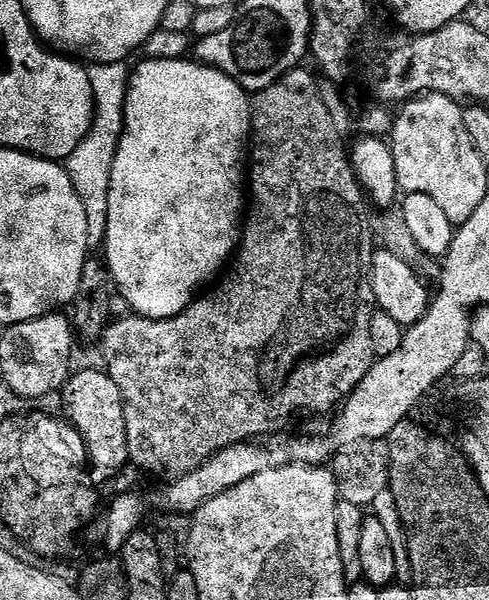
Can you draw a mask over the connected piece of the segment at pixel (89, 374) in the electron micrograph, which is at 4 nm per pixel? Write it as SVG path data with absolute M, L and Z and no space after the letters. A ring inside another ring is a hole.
M102 369L75 370L66 380L60 398L62 407L66 410L65 418L84 441L89 466L93 470L95 467L102 475L118 475L128 467L128 429L124 421L124 401L120 397L120 389L116 389L116 381L112 381L112 377Z

